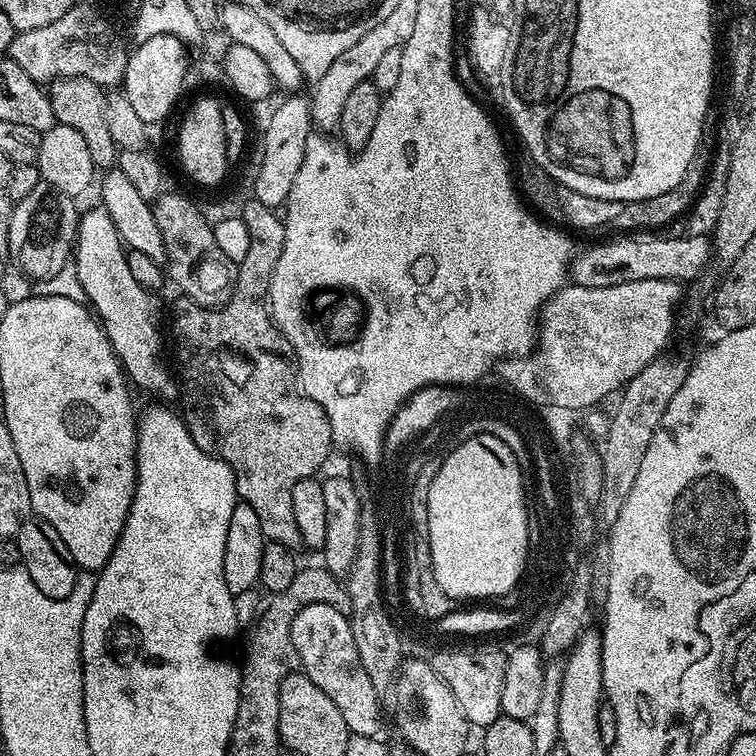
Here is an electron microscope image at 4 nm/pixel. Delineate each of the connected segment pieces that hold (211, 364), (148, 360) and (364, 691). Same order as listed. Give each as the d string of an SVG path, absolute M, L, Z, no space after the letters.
M182 300L174 312L174 322L172 324L172 336L176 339L176 360L180 363L180 376L178 384L182 389L182 400L189 408L186 423L194 442L206 454L217 456L219 460L224 460L236 473L236 495L243 503L250 505L254 514L258 514L258 522L262 525L262 534L265 541L273 544L281 544L293 550L301 547L300 535L298 534L298 522L294 522L294 502L292 501L292 491L294 485L300 480L306 480L317 475L316 471L328 460L328 455L334 449L332 439L332 427L318 402L314 402L310 397L305 396L298 379L298 361L296 352L292 348L292 343L283 339L278 333L267 333L264 326L259 323L259 319L254 317L255 312L252 306L225 304L222 308L204 308L189 300Z
M95 206L80 217L80 224L76 227L76 246L74 249L74 267L78 274L78 280L82 282L84 297L90 305L91 311L97 320L104 326L104 333L108 335L110 346L114 354L120 359L120 367L125 376L133 385L136 384L144 392L156 396L157 401L172 402L177 399L178 384L175 379L168 377L168 368L160 357L160 300L155 291L150 288L138 286L134 277L130 274L128 265L128 252L123 242L120 241L118 230L114 230L114 222L110 220L110 214L103 206Z
M308 604L298 610L298 614L294 614L290 638L294 642L294 650L304 675L314 682L314 686L318 686L318 690L328 695L334 706L338 706L349 733L354 736L379 737L380 727L384 724L384 716L380 713L382 696L366 675L362 658L358 658L351 619L332 604Z

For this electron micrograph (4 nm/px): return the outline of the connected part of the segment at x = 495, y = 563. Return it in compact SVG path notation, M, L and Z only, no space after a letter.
M488 433L472 436L458 445L441 463L430 486L430 556L437 584L458 602L484 602L487 596L504 596L520 584L520 562L526 553L524 532L527 514L514 492L516 464L508 460L505 443Z

